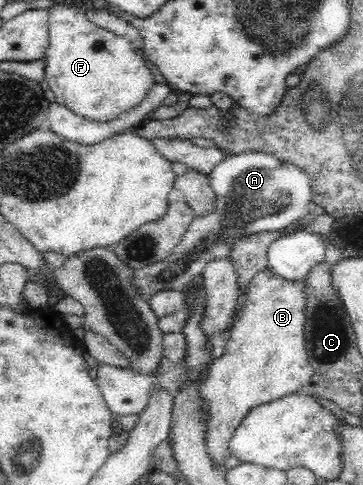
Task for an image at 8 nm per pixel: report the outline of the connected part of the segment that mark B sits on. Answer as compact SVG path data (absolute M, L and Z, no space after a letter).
M269 267L258 272L249 282L234 322L228 329L230 337L225 350L211 362L198 395L205 413L205 446L217 468L222 468L222 462L231 455L228 442L252 408L310 387L314 371L306 348L306 297L303 279L286 280Z

